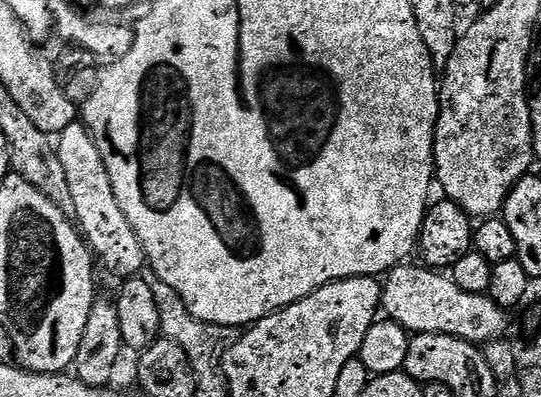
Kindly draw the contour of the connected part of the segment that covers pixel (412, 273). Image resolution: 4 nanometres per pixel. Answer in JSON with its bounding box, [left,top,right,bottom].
[381,263,509,347]

